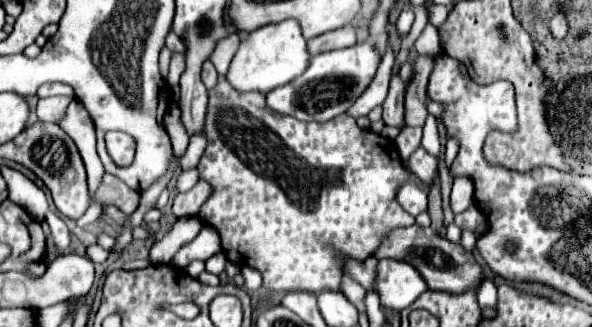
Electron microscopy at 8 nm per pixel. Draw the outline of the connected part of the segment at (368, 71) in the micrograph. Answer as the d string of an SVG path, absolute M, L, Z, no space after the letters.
M369 42L317 54L309 60L305 74L301 74L287 86L279 86L277 90L271 90L267 94L267 106L277 114L281 112L283 116L295 116L297 120L305 122L331 120L343 114L363 94L363 90L375 78L377 68L379 68L379 54Z

